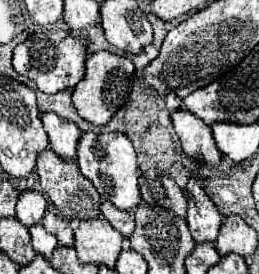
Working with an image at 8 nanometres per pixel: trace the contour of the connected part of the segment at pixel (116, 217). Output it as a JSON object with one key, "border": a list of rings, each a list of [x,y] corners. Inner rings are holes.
{"border":[[[102,202],[100,206],[104,218],[112,224],[114,230],[118,230],[124,238],[130,238],[130,234],[134,232],[134,216],[130,212],[118,210],[112,202]]]}

